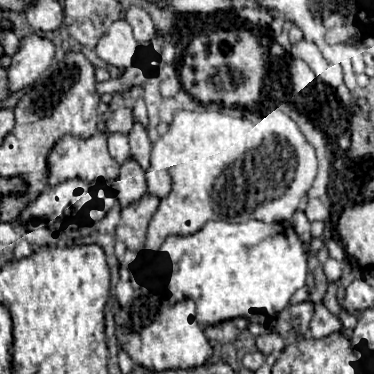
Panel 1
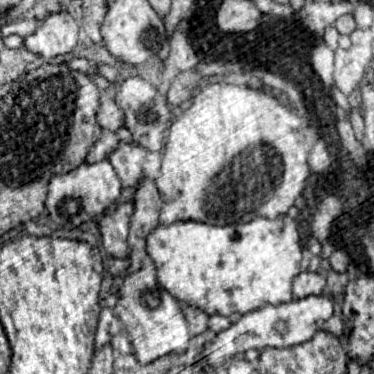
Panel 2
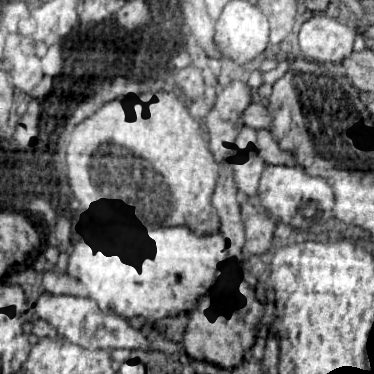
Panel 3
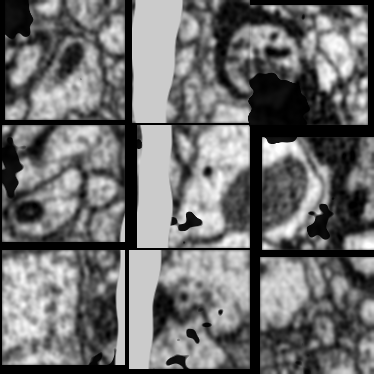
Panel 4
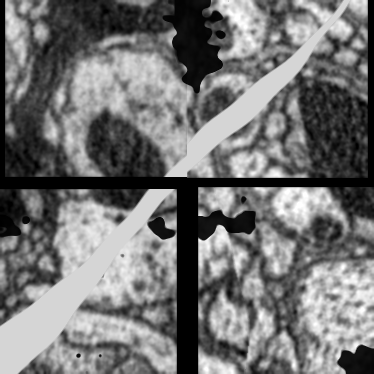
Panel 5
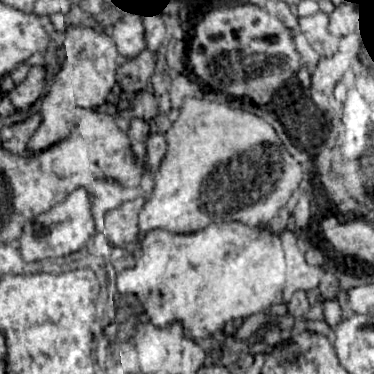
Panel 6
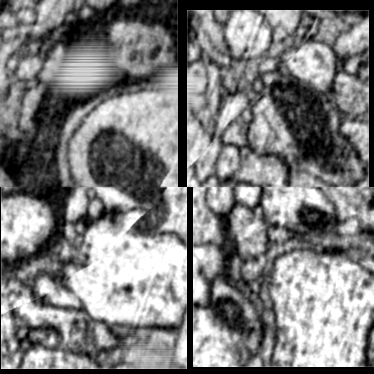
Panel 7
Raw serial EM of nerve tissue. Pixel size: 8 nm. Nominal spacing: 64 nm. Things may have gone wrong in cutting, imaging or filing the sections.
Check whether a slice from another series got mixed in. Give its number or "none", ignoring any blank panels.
none

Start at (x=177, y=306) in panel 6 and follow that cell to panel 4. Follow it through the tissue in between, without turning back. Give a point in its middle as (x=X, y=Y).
(x=240, y=275)

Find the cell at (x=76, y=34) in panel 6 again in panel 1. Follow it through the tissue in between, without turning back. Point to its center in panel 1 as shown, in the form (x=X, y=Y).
(x=66, y=106)

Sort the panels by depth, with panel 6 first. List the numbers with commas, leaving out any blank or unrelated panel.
6, 4, 1, 7, 3, 2, 5

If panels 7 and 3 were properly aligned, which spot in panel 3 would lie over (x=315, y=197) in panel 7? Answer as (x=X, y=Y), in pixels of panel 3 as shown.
(x=319, y=194)

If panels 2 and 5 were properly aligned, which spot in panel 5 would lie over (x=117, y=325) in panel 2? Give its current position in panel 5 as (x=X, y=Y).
(x=278, y=346)

